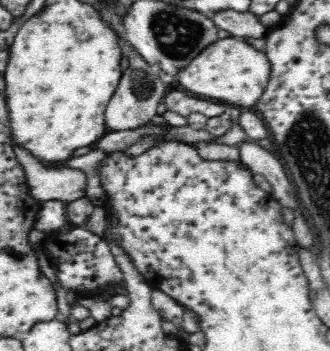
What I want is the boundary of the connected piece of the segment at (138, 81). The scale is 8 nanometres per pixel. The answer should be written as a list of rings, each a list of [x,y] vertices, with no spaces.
[[[120,39],[120,49],[122,49],[124,57],[128,59],[128,67],[124,69],[120,85],[118,85],[118,89],[106,109],[105,125],[108,132],[128,131],[146,126],[157,115],[158,105],[161,104],[164,93],[166,93],[167,84],[160,80],[157,67],[144,61],[142,55],[138,55],[132,49],[132,45],[126,43],[126,39]]]

